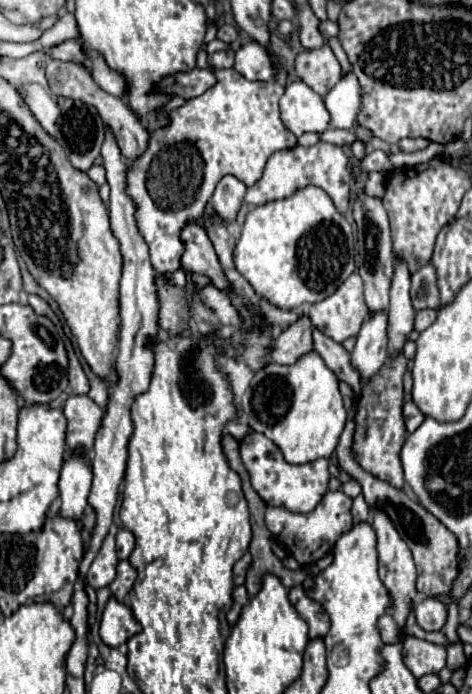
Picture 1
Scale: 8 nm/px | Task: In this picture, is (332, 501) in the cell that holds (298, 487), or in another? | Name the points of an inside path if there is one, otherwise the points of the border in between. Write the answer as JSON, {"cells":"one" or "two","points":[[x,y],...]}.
{"cells":"two","points":[[268,506],[287,508],[291,512],[306,514],[307,512],[312,512],[319,505],[324,493],[327,493],[328,490]]}

